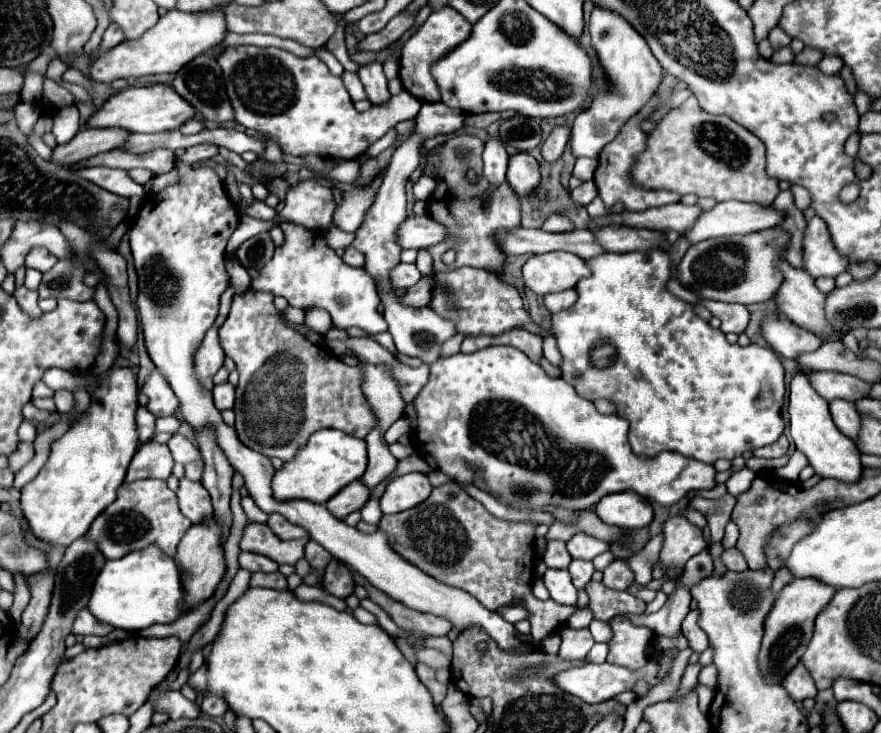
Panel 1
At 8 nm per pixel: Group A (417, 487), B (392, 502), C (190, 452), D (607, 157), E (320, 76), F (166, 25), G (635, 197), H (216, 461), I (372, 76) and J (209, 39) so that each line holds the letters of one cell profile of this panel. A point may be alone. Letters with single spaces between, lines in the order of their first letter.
A B
C
D G
E
F J
H
I

